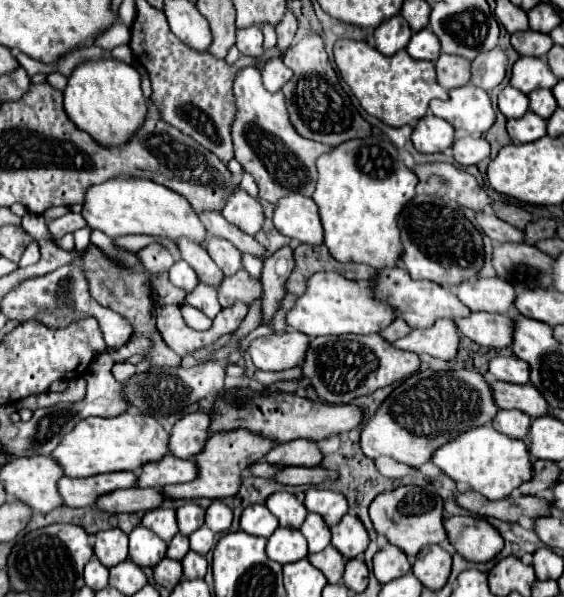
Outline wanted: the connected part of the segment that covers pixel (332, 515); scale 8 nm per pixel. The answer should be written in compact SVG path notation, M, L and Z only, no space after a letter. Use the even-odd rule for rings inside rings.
M309 488L305 492L305 508L317 512L329 526L335 526L347 514L347 500L343 494L323 488Z

